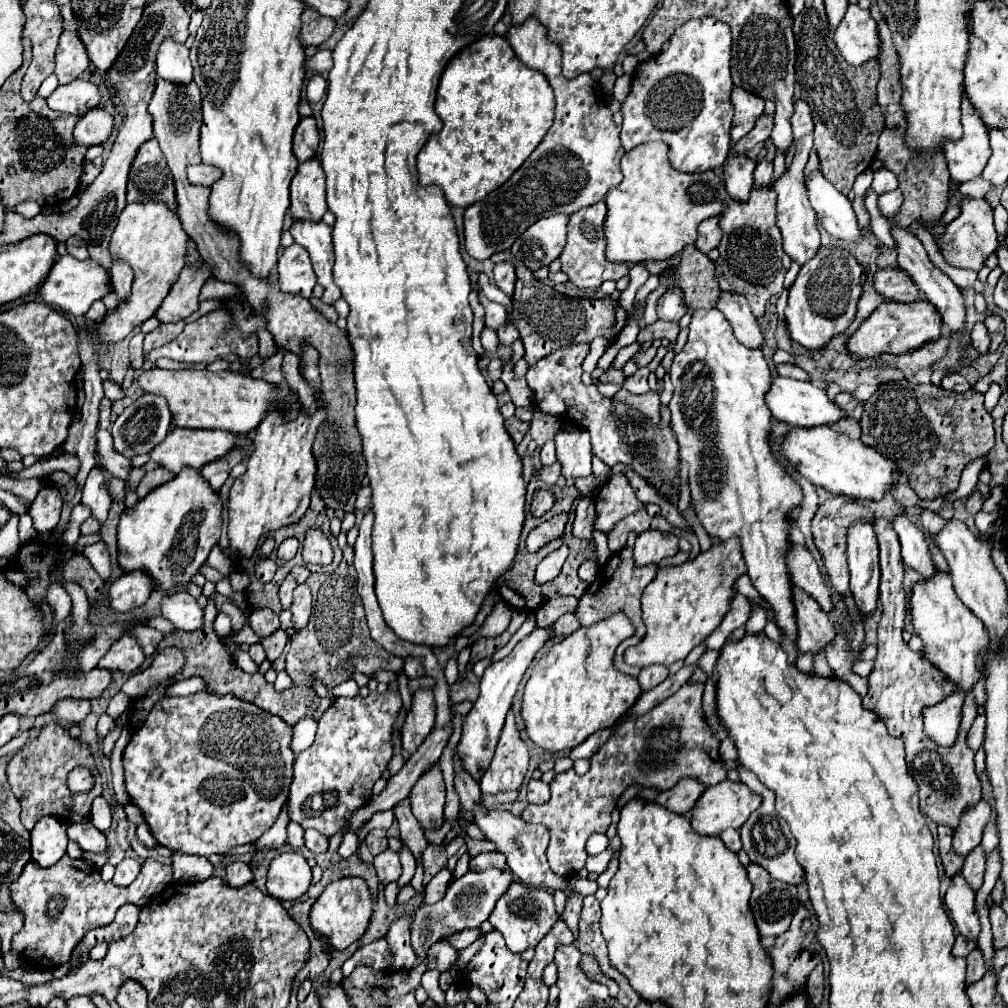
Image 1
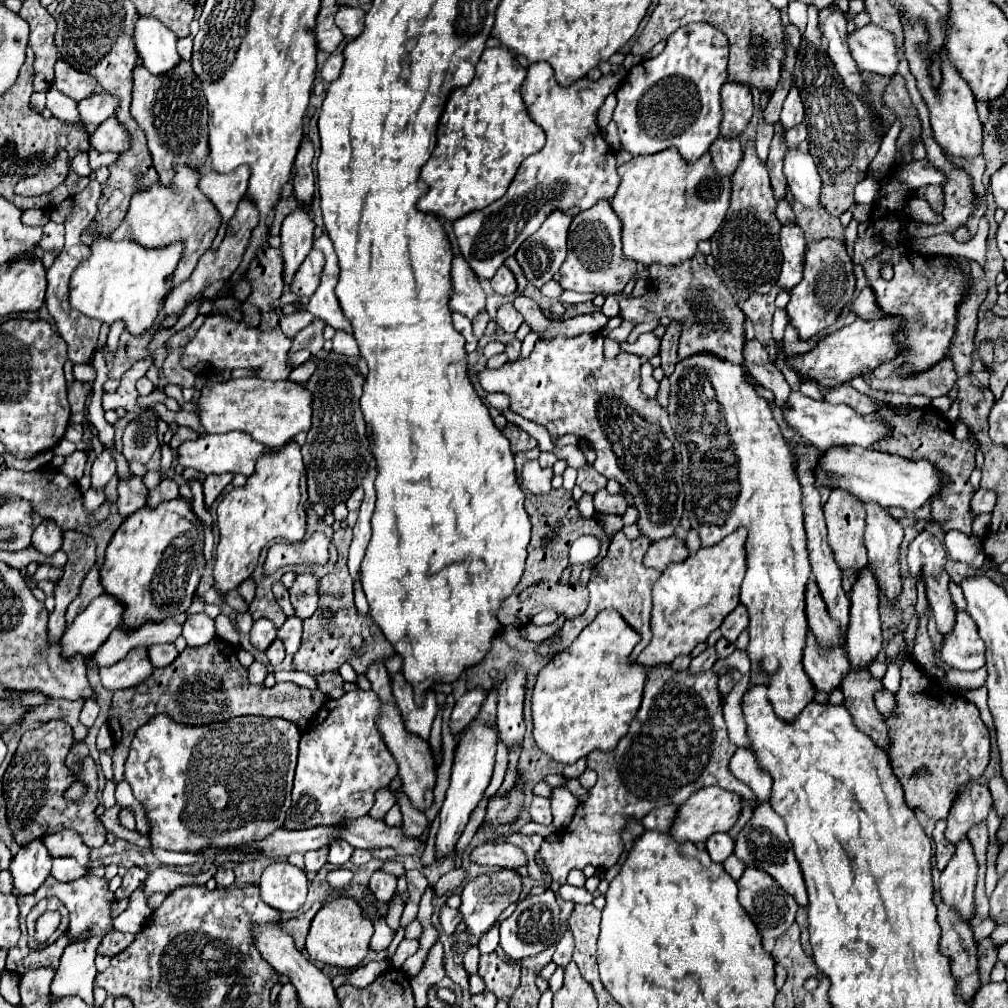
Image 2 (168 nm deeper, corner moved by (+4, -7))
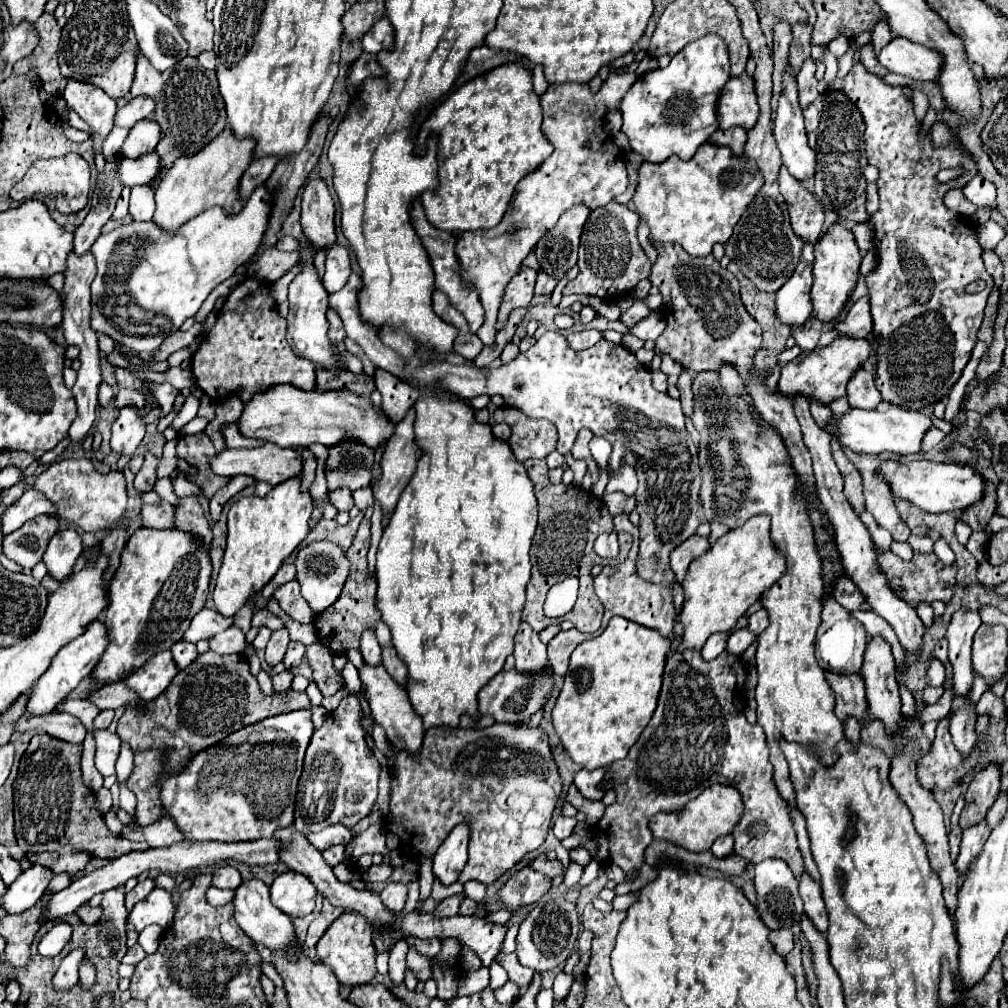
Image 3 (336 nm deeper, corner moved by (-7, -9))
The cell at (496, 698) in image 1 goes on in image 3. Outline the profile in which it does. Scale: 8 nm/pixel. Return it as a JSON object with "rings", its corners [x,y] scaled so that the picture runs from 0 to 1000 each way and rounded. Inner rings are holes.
{"rings":[[[453,818],[451,824],[439,834],[436,844],[430,850],[430,868],[439,876],[447,878],[453,874],[459,858],[463,856],[463,832],[465,824],[463,818]]]}

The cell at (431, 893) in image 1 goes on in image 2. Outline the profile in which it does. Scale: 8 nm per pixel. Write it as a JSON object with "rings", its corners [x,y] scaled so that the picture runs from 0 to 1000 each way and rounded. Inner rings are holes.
{"rings":[[[440,899],[438,901],[436,912],[441,926],[449,926],[452,919],[457,915],[457,910],[454,903],[444,899]]]}

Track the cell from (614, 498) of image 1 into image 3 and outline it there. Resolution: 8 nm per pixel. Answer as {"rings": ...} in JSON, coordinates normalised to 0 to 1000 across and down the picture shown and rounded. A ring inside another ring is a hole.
{"rings":[[[618,461],[616,465],[612,465],[608,469],[608,473],[604,473],[602,489],[608,489],[608,487],[616,487],[620,491],[630,491],[630,487],[632,487],[632,469],[630,469],[630,463]]]}

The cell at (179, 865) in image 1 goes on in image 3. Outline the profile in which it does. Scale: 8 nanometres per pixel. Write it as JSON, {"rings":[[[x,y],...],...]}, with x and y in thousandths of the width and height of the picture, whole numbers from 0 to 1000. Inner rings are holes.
{"rings":[[[210,879],[204,886],[204,892],[209,898],[215,900],[227,896],[232,887],[233,883],[217,882]]]}

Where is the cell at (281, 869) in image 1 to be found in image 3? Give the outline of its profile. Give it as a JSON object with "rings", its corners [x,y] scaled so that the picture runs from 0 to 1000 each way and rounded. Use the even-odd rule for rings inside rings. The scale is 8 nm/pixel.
{"rings":[[[293,864],[279,866],[269,878],[271,898],[289,912],[307,908],[313,902],[313,890],[314,882],[309,872]]]}

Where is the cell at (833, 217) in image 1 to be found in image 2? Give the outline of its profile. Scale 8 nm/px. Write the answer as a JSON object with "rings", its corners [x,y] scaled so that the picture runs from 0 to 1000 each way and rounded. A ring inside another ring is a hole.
{"rings":[[[782,148],[778,158],[778,174],[782,178],[784,191],[788,193],[790,199],[794,199],[798,205],[815,205],[813,201],[815,178],[804,154]]]}

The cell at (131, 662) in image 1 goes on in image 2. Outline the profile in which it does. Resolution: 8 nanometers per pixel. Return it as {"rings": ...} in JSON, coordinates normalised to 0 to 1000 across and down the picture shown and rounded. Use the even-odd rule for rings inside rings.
{"rings":[[[135,642],[123,654],[119,654],[115,660],[99,664],[99,674],[105,684],[117,686],[117,684],[137,680],[139,676],[143,676],[143,672],[147,672],[147,668],[151,668],[151,664],[153,662],[147,656],[145,644]]]}

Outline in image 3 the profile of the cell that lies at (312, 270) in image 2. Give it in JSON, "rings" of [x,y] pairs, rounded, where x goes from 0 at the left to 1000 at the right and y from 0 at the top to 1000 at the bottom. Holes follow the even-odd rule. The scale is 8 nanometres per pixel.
{"rings":[[[330,243],[324,249],[324,257],[322,257],[322,275],[320,275],[320,285],[326,291],[332,291],[340,285],[340,281],[344,281],[348,273],[348,257],[346,257],[346,249],[338,243]]]}

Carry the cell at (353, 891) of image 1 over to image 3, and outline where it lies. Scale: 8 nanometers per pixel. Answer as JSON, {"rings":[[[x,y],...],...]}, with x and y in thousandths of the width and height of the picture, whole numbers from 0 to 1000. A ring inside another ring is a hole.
{"rings":[[[342,904],[334,914],[330,914],[330,918],[316,932],[316,936],[313,939],[314,941],[314,949],[316,949],[318,955],[326,957],[332,963],[332,967],[334,967],[338,977],[344,977],[344,979],[362,977],[374,967],[374,961],[372,961],[372,939],[370,939],[368,928],[370,928],[368,916],[360,908],[350,906],[350,904]]]}

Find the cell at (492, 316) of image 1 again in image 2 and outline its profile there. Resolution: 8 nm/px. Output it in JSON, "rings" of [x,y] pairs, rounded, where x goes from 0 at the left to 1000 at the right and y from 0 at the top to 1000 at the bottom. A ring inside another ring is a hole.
{"rings":[[[450,251],[448,259],[448,281],[450,291],[446,297],[446,305],[450,309],[460,311],[464,316],[470,316],[474,311],[480,311],[482,307],[482,295],[480,289],[468,271],[466,263],[460,259],[456,251]]]}

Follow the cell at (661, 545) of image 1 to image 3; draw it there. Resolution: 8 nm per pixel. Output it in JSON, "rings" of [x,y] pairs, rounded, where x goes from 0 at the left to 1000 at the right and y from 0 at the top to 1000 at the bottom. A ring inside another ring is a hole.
{"rings":[[[688,531],[680,539],[676,539],[668,549],[666,549],[666,566],[674,574],[674,578],[680,574],[680,568],[684,564],[684,559],[691,555],[693,551],[701,549],[705,545],[705,537],[701,533]]]}

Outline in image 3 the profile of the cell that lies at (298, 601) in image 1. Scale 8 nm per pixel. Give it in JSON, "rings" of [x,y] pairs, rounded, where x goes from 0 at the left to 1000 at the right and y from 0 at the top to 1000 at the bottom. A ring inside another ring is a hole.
{"rings":[[[311,537],[305,543],[295,547],[293,563],[295,563],[295,576],[299,580],[301,592],[307,598],[307,602],[316,610],[318,606],[322,606],[324,602],[328,602],[334,596],[334,592],[344,576],[348,559],[338,541],[328,539],[328,537]]]}

